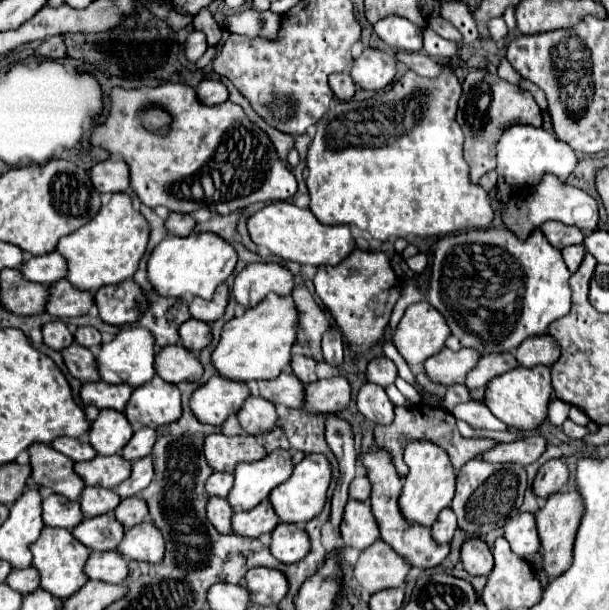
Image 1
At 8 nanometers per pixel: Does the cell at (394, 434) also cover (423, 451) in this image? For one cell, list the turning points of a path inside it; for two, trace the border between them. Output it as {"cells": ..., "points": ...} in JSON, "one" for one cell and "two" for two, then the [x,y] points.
{"cells":"two","points":[[403,479],[409,472],[403,455],[406,446],[415,441],[432,442],[432,444],[442,448],[448,454],[451,465],[456,472]]}

